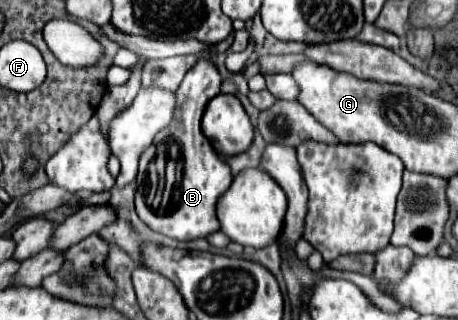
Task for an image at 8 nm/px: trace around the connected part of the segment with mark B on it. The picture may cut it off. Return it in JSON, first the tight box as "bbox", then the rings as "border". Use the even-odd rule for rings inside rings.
{"bbox":[136,58,230,240],"border":[[[200,58],[184,76],[176,90],[176,114],[174,122],[162,130],[154,144],[142,154],[136,176],[136,212],[156,232],[162,232],[176,240],[196,240],[220,228],[216,218],[216,202],[230,188],[230,166],[214,152],[210,142],[200,130],[200,118],[204,106],[220,92],[218,68]]]}

